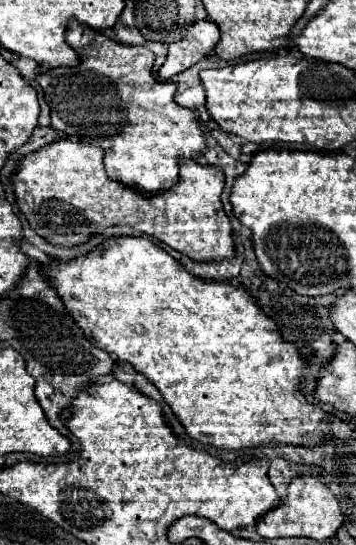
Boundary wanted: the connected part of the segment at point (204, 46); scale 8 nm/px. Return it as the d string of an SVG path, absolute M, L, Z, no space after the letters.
M210 19L196 21L190 27L190 31L186 31L184 39L168 45L166 63L160 67L158 75L162 79L170 79L186 71L188 67L196 65L200 59L208 57L218 41L220 41L220 29L214 21Z

